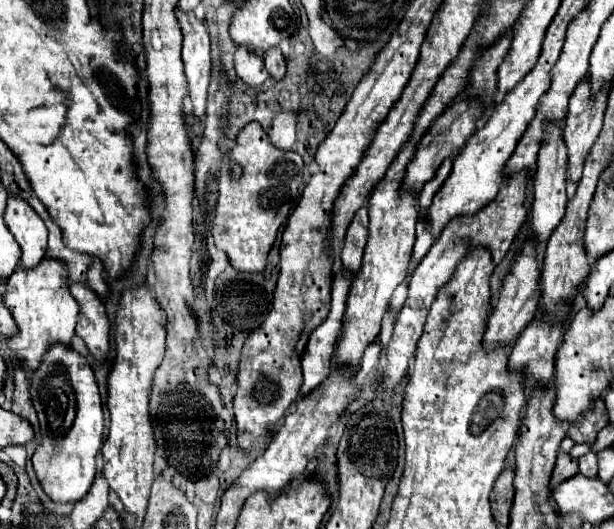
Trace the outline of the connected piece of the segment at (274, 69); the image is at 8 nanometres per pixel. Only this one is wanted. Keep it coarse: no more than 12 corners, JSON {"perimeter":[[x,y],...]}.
{"perimeter":[[269,48],[265,68],[269,76],[281,80],[285,76],[285,58],[281,48]]}

